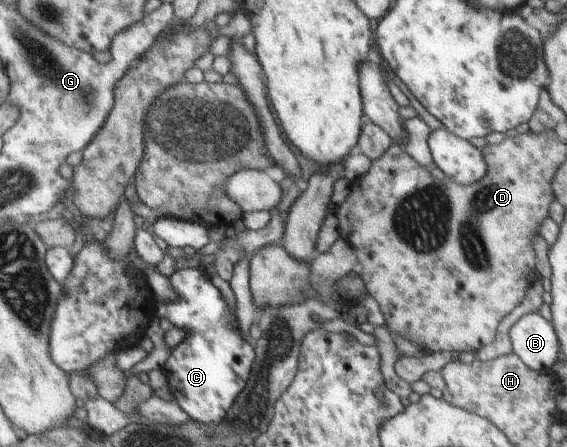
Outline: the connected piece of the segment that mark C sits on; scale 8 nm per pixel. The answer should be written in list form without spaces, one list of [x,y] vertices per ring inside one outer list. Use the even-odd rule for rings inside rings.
[[[194,268],[177,270],[168,280],[179,299],[169,304],[155,301],[153,313],[159,319],[168,319],[173,326],[187,329],[190,333],[171,350],[161,368],[166,386],[191,420],[202,424],[218,424],[226,420],[226,413],[233,407],[234,400],[249,383],[254,349],[252,344],[241,341],[233,333],[227,307],[223,299],[219,299],[219,291],[199,271]]]

